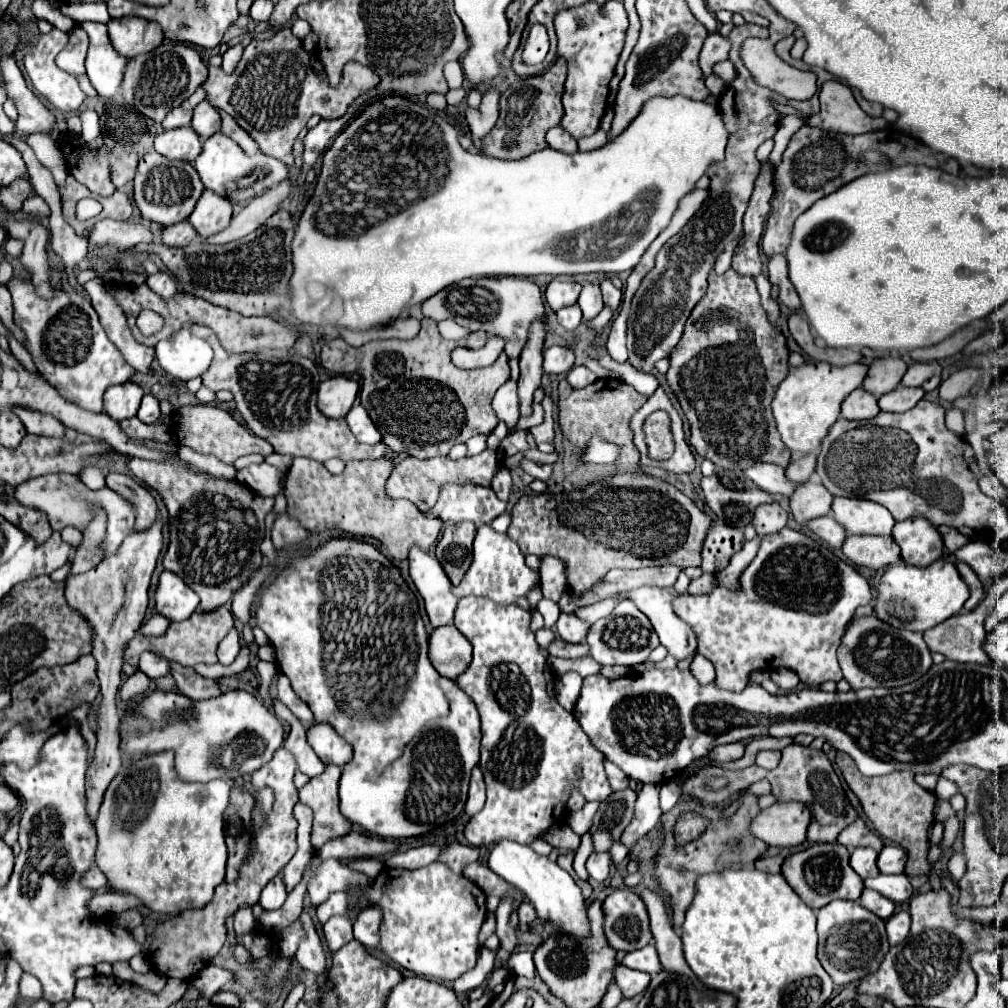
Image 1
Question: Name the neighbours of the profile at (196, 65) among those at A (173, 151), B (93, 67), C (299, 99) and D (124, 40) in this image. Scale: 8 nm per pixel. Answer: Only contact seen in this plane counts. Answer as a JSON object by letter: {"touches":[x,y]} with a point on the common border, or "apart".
{"A":{"touches":[178,127]},"B":{"touches":[123,74]},"C":{"touches":[207,75]},"D":{"touches":[147,52]}}

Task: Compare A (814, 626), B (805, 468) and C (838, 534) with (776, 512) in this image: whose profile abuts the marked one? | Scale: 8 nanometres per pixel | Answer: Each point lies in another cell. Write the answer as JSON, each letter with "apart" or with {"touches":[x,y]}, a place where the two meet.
{"A":{"touches":[775,532]},"B":"apart","C":"apart"}

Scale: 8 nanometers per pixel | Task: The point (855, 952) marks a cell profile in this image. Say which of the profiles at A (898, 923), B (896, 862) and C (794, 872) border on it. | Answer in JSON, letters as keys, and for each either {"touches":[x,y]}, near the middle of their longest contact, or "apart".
{"A":{"touches":[886,933]},"B":"apart","C":{"touches":[835,900]}}

